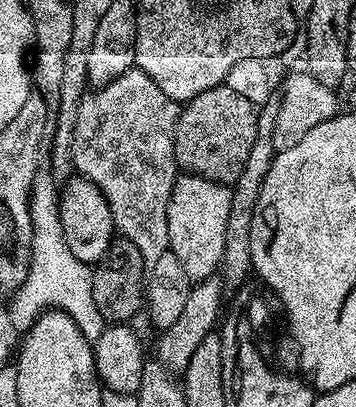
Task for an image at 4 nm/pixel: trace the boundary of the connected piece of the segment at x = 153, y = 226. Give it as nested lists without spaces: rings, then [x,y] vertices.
[[[133,69],[122,73],[114,81],[89,90],[80,100],[76,118],[72,146],[73,168],[83,178],[98,185],[110,205],[113,228],[136,246],[148,265],[158,261],[158,257],[169,250],[168,202],[172,186],[178,178],[174,141],[181,110],[181,104],[166,97],[166,93],[162,93],[162,89],[158,89],[158,85],[154,85],[146,73]]]

